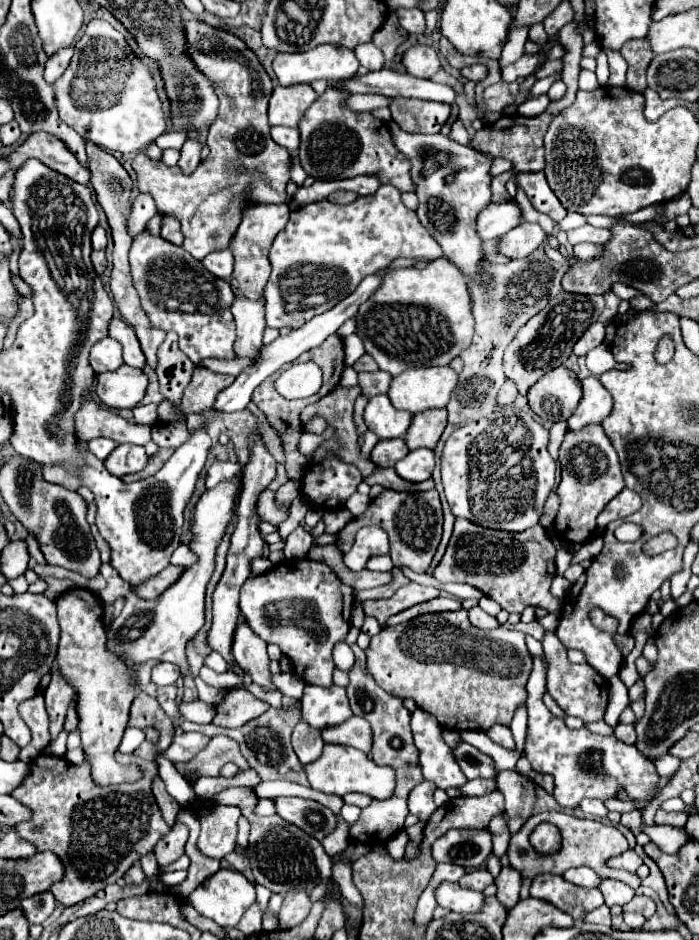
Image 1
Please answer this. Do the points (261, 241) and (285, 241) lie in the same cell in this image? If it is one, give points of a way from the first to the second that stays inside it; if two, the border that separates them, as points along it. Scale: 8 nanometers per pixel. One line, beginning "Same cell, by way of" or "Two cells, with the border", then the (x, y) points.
Two cells, with the border (264, 294), (264, 288), (271, 272), (271, 264), (268, 258), (269, 251), (275, 237), (287, 226), (290, 212)

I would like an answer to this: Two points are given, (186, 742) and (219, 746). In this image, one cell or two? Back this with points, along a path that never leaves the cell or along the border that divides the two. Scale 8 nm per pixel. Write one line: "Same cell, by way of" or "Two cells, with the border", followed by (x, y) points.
Two cells, with the border (173, 763), (187, 762), (191, 761), (191, 759), (194, 759), (203, 749), (205, 749), (205, 747), (207, 747), (207, 745), (209, 744), (209, 739)

